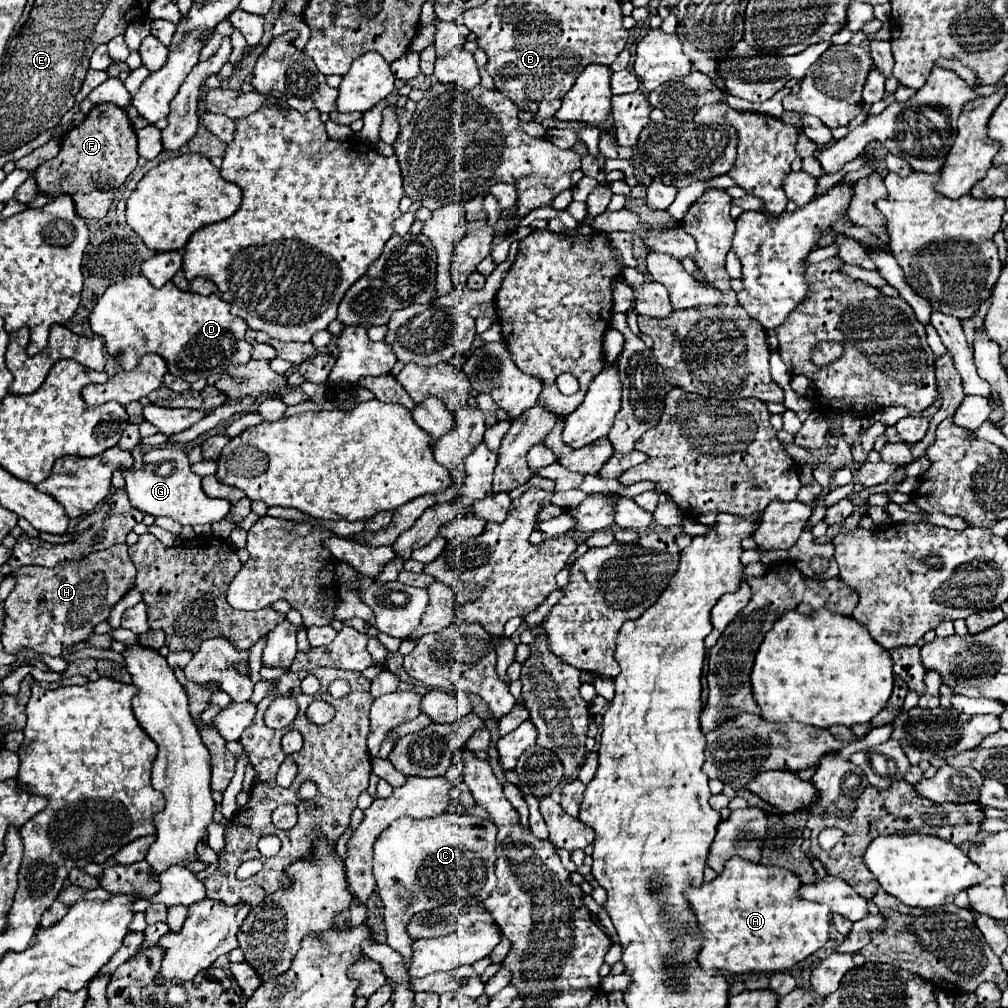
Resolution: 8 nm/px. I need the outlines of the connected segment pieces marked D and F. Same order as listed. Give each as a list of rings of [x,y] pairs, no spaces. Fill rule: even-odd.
[[[143,275],[127,277],[111,285],[89,315],[91,331],[105,341],[107,353],[127,371],[135,369],[139,357],[157,353],[165,359],[171,375],[193,383],[201,377],[219,375],[227,365],[247,363],[251,345],[245,341],[247,323],[229,311],[219,295],[197,295],[177,289],[171,281],[155,289]]]
[[[101,103],[91,109],[79,127],[71,129],[63,137],[59,155],[39,165],[31,175],[39,187],[39,193],[49,197],[57,197],[61,193],[71,195],[75,211],[81,219],[103,219],[115,193],[137,167],[137,161],[137,137],[125,109],[113,103]]]

